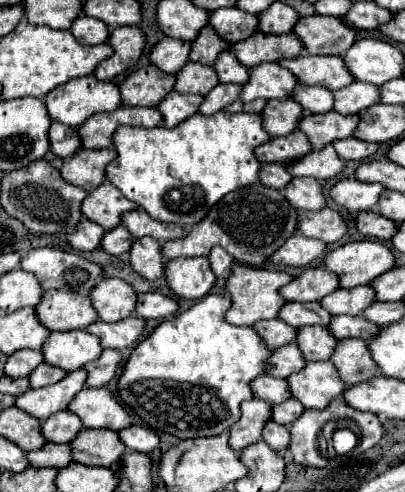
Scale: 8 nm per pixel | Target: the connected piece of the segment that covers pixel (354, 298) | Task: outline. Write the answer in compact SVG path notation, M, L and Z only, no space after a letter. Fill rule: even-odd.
M370 286L350 288L350 290L336 290L330 296L322 300L322 306L330 314L348 314L348 316L360 316L368 306L376 302L376 292Z

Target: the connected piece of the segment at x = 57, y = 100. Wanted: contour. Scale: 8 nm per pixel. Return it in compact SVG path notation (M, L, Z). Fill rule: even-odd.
M96 76L76 78L76 80L70 80L68 84L60 84L44 98L44 102L48 106L48 112L50 112L52 120L68 124L68 126L74 126L74 128L78 128L78 124L84 124L84 120L88 120L92 114L114 112L116 108L122 106L118 84L102 82Z

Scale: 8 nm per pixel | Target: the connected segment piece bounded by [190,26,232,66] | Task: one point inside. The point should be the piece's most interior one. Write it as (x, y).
(208, 45)

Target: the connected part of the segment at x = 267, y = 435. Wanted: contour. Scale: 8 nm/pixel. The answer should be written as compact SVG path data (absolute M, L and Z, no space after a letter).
M270 420L270 422L264 426L262 436L264 436L264 442L270 444L276 452L284 452L284 450L288 448L290 432L288 432L288 428L282 426L282 424L276 424L276 422Z

